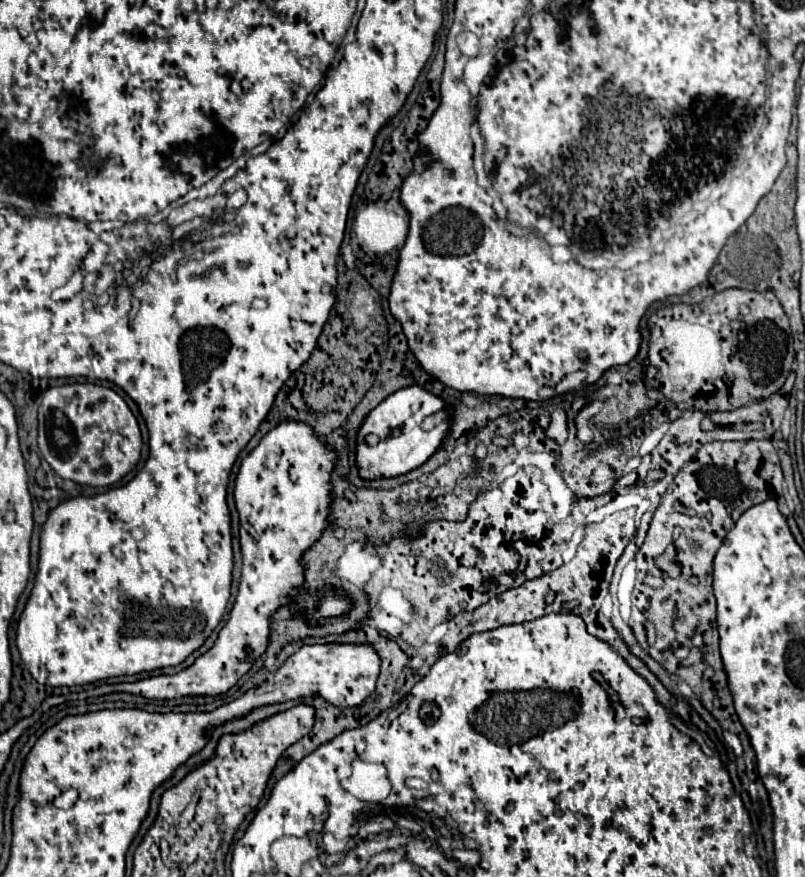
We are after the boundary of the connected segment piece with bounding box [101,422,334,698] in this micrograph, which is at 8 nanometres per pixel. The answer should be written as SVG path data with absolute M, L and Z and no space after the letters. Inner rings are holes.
M284 422L270 430L260 444L242 460L236 482L234 482L234 502L240 514L240 546L242 546L242 578L236 602L230 610L230 618L224 628L218 632L214 646L198 656L192 666L180 670L178 674L166 676L148 676L138 682L101 685L101 695L115 692L130 692L146 698L176 698L188 694L224 694L230 690L240 676L244 676L252 662L266 650L268 632L270 632L270 616L280 606L286 604L292 596L298 594L298 586L304 582L300 554L320 538L326 530L328 510L330 510L330 470L334 462L334 452L330 452L320 438L312 434L312 428L302 422Z

